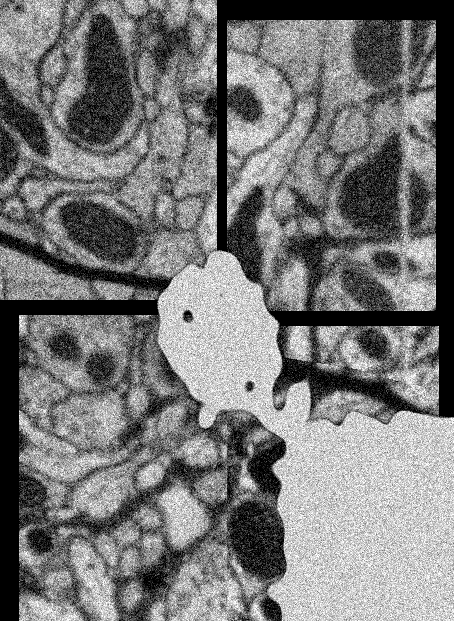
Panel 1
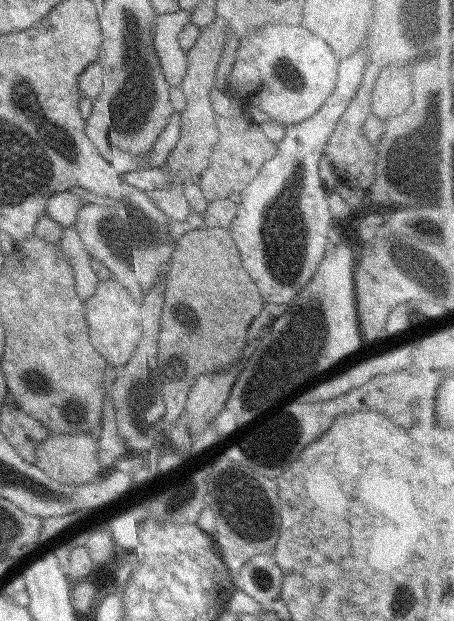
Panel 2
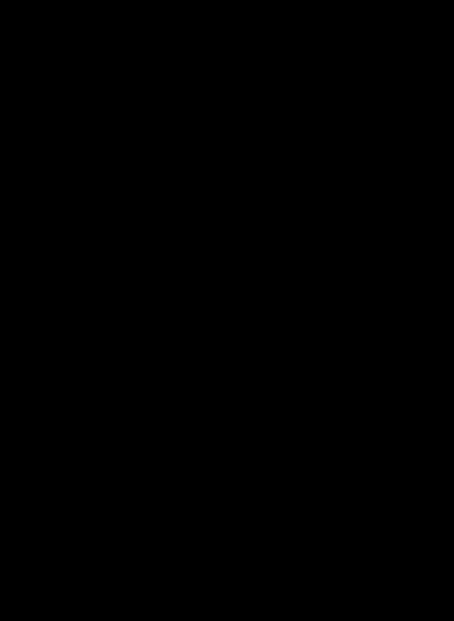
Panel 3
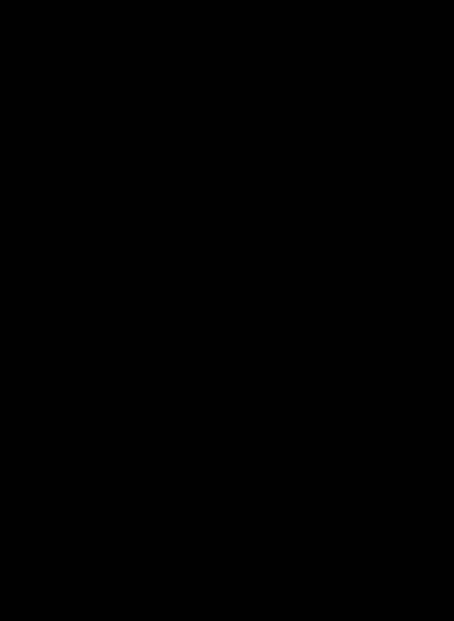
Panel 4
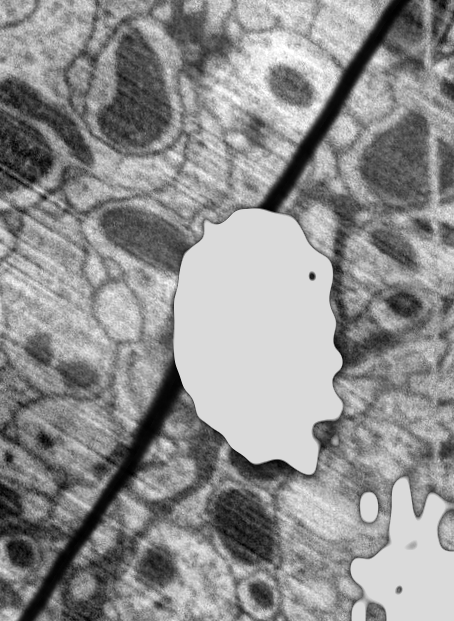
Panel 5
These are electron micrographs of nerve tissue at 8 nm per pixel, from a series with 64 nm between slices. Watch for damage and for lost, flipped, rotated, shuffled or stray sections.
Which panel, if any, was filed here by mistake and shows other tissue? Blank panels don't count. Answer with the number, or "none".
none

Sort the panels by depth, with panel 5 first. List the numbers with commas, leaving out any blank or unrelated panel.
5, 1, 2

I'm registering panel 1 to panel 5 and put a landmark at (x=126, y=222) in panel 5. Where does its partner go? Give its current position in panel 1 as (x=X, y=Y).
(x=86, y=217)

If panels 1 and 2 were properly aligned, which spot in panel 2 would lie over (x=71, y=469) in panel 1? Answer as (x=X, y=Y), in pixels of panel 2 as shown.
(x=50, y=505)

